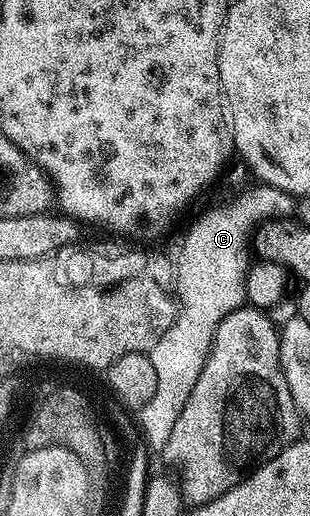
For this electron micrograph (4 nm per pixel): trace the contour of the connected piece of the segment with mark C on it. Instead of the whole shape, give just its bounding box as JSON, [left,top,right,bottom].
[137,183,294,448]

